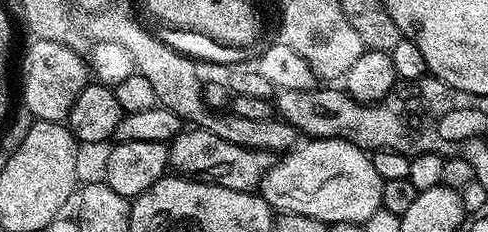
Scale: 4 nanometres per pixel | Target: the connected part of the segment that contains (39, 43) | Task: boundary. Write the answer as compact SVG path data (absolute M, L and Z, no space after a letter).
M35 39L23 55L23 99L22 106L28 107L36 120L44 119L50 123L66 120L71 112L77 93L89 82L89 69L84 58L57 41Z

